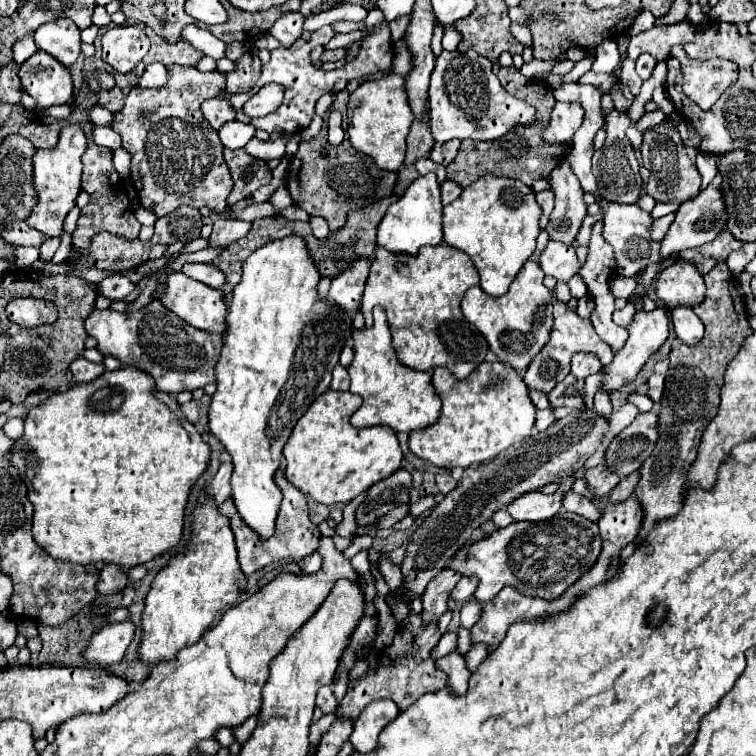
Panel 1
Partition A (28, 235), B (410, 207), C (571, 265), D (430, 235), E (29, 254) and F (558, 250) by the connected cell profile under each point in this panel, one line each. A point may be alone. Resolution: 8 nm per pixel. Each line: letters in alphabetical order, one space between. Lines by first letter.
A
B D
C F
E

